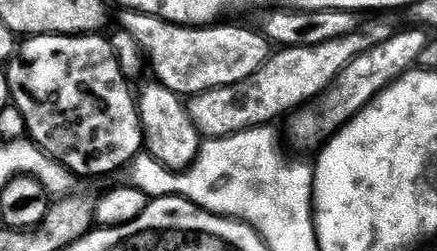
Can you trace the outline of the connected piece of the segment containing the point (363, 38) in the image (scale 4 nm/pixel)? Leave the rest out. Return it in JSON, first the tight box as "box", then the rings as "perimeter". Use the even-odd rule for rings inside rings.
{"box":[188,19,396,138],"perimeter":[[[374,19],[371,21],[374,21],[371,23],[370,26],[367,27],[366,33],[346,33],[343,32],[341,35],[337,36],[331,36],[326,41],[321,41],[320,43],[316,43],[315,45],[297,45],[296,47],[292,47],[291,49],[287,49],[285,47],[279,48],[277,51],[274,51],[274,54],[267,56],[265,60],[263,60],[262,65],[259,67],[258,70],[255,71],[254,74],[250,75],[250,77],[244,79],[243,81],[236,82],[234,85],[226,85],[221,86],[219,89],[209,89],[208,91],[204,91],[203,93],[197,94],[193,98],[194,101],[191,103],[189,102],[188,110],[189,115],[191,119],[195,123],[195,127],[197,127],[198,132],[201,133],[201,136],[203,138],[215,138],[215,137],[224,137],[231,135],[236,132],[244,132],[246,129],[253,129],[257,125],[269,125],[271,122],[273,122],[275,119],[273,117],[276,117],[279,115],[279,113],[282,113],[288,109],[295,110],[297,107],[303,106],[305,103],[313,102],[315,98],[317,98],[319,95],[326,92],[326,89],[329,88],[330,84],[333,83],[335,79],[337,79],[337,75],[345,66],[351,61],[355,56],[357,56],[360,53],[367,52],[371,46],[378,45],[385,39],[395,36],[396,29],[394,29],[394,25],[390,21],[378,21],[382,19]]]}

